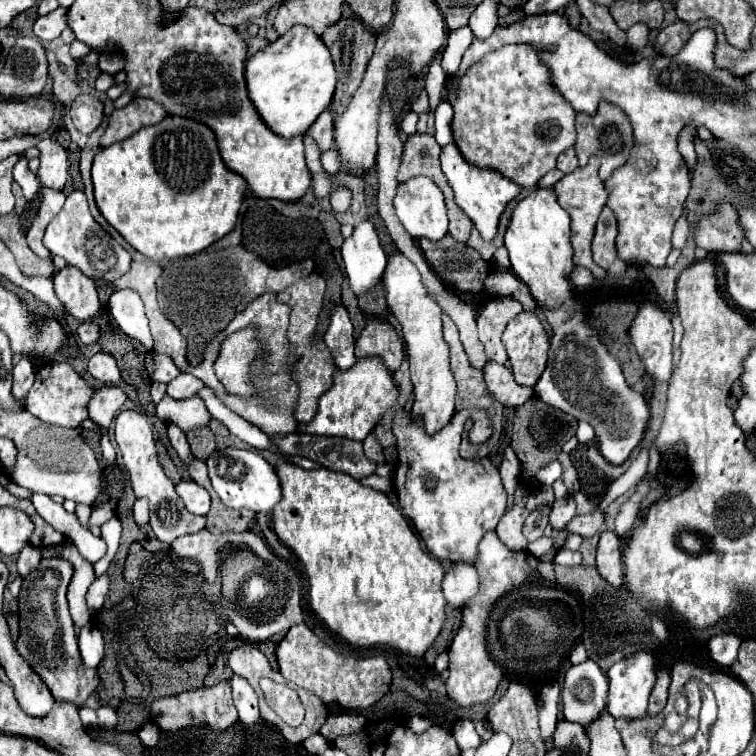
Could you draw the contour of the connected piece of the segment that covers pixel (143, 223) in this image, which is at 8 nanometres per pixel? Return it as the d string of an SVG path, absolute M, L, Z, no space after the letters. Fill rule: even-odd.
M166 114L158 124L154 126L148 126L148 128L142 128L140 132L132 134L128 140L122 140L122 142L116 142L116 144L110 144L106 148L100 148L98 154L94 156L94 164L92 164L92 184L94 184L94 198L96 198L96 206L100 210L100 214L108 220L108 224L120 232L120 236L132 246L136 248L138 252L142 252L144 256L148 256L150 260L158 262L158 260L172 260L172 258L180 258L180 256L188 256L188 254L196 254L196 252L202 252L204 248L208 248L212 242L224 238L236 224L238 220L238 210L240 210L240 204L242 204L242 198L244 198L244 192L246 192L246 180L242 176L238 176L236 172L228 170L220 158L220 152L218 152L218 142L216 142L216 136L214 132L202 124L202 122L196 122L192 118L182 118L182 116L172 116L172 114Z

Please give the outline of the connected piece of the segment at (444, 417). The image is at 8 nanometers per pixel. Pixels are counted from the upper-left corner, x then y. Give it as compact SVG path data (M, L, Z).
M400 252L388 256L388 266L384 270L384 286L388 306L394 318L400 322L404 338L410 346L410 378L414 382L416 396L414 412L424 414L426 432L436 432L450 422L456 396L456 380L450 370L450 348L442 336L442 310L426 292L416 266L412 266L412 262L406 260Z

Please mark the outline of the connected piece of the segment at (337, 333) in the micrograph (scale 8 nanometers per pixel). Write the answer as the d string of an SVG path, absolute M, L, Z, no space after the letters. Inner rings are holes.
M338 304L330 316L330 326L328 326L324 340L326 340L328 348L332 348L332 354L334 354L340 370L350 370L356 364L352 332L354 330L352 330L352 322L348 318L348 312L342 304Z

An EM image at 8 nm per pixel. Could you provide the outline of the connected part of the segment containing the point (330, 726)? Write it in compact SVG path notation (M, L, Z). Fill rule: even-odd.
M340 712L340 714L330 714L326 718L326 722L320 726L320 734L332 742L336 740L338 736L348 736L348 734L354 734L354 732L360 732L366 724L366 718L364 716L356 716L353 713Z

